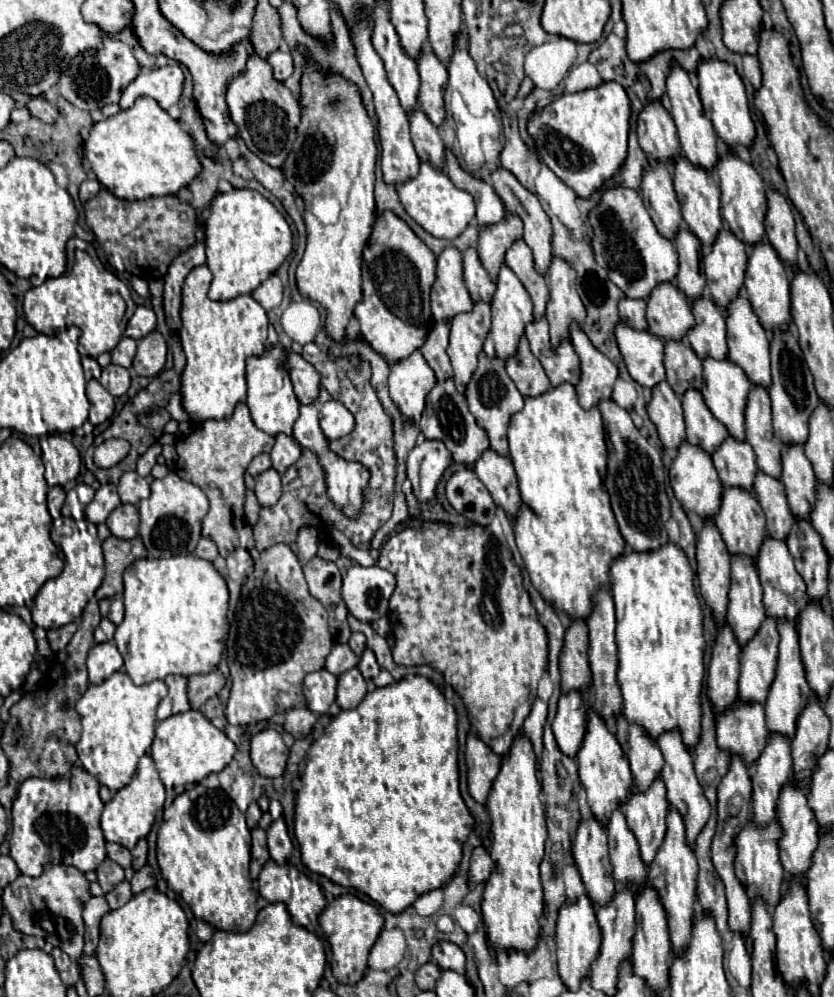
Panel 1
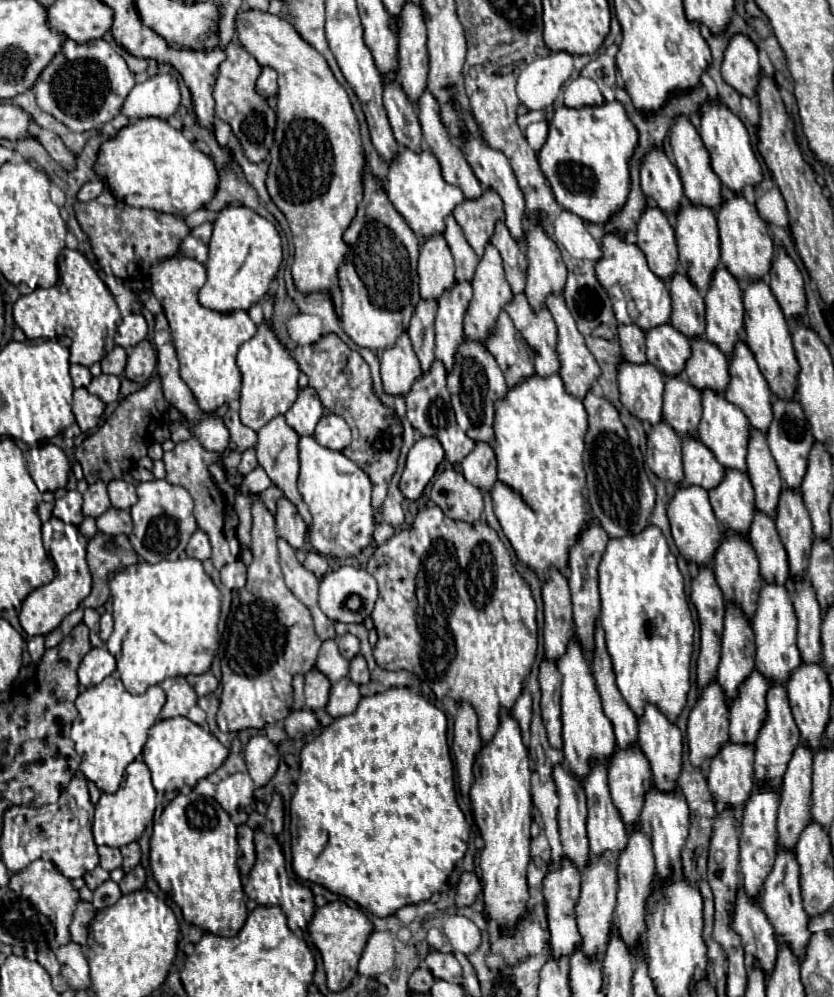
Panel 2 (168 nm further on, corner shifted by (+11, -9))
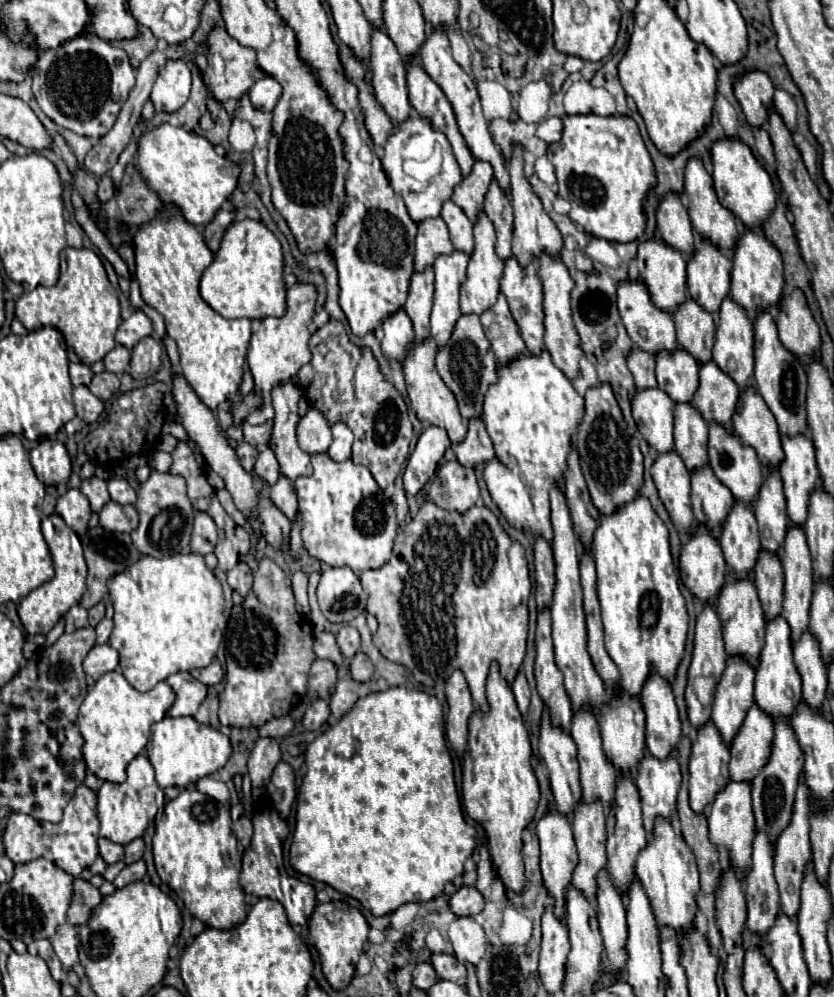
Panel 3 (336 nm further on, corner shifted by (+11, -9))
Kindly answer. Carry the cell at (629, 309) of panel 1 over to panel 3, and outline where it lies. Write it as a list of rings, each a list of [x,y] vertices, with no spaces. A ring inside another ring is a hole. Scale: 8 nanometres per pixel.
[[[632,348],[628,354],[628,370],[634,376],[636,388],[654,388],[656,386],[656,376],[654,376],[654,356],[646,354],[644,350]]]

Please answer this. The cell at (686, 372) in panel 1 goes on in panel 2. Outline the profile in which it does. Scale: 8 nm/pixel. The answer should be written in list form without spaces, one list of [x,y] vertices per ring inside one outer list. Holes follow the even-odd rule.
[[[664,376],[664,420],[680,438],[698,440],[702,394],[684,376]]]

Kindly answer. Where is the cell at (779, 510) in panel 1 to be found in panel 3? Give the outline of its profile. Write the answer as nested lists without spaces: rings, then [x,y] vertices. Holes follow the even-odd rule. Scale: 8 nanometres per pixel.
[[[760,550],[758,562],[754,566],[754,582],[758,588],[758,598],[762,602],[766,620],[782,612],[782,592],[784,592],[784,570],[776,552]]]

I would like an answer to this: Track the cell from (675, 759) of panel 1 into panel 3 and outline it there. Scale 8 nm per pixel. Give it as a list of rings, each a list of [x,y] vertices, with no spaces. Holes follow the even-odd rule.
[[[652,674],[642,688],[642,710],[646,714],[646,746],[654,758],[666,758],[680,744],[680,718],[672,686]]]

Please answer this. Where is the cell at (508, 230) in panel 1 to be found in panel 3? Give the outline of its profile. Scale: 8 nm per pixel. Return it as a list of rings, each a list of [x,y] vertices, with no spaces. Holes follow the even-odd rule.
[[[474,162],[472,174],[466,176],[452,194],[452,202],[464,210],[472,224],[478,222],[478,216],[484,212],[484,198],[492,180],[492,166],[488,162]]]

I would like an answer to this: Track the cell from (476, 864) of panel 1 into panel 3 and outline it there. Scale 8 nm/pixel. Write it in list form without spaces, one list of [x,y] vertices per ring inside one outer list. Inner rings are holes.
[[[462,886],[450,898],[450,908],[456,916],[474,916],[484,908],[484,896],[474,886]]]

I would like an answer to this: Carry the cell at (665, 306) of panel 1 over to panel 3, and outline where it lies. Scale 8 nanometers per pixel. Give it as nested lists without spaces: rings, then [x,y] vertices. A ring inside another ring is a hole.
[[[682,346],[656,354],[656,380],[674,402],[692,402],[698,386],[698,360]]]

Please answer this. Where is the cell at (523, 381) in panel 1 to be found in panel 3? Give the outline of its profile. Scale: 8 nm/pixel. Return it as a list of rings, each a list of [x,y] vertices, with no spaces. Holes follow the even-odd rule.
[[[502,294],[498,296],[498,302],[480,316],[480,322],[492,344],[492,350],[494,350],[500,366],[502,366],[502,362],[510,362],[510,358],[514,358],[514,354],[528,354],[528,348],[518,332],[518,326],[514,322],[514,318],[508,310],[508,304],[506,304],[506,298]]]

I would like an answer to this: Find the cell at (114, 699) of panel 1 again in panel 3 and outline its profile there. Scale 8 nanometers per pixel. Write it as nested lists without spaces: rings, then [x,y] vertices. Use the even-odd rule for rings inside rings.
[[[104,674],[88,690],[88,696],[84,698],[78,714],[78,728],[84,738],[82,754],[88,770],[104,782],[122,784],[126,780],[126,766],[134,756],[142,752],[150,738],[150,726],[166,716],[172,702],[174,692],[166,682],[156,684],[148,692],[138,692],[126,682],[122,674]]]

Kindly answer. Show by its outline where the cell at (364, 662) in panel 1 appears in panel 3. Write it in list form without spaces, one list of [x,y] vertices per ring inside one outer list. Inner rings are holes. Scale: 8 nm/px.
[[[356,652],[356,656],[350,660],[350,676],[356,682],[368,682],[372,678],[374,666],[370,662],[370,658],[364,652]]]

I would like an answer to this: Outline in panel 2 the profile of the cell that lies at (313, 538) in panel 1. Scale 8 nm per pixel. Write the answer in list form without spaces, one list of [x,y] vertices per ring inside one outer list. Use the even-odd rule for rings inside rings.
[[[280,498],[276,504],[276,530],[280,538],[286,538],[286,542],[292,548],[302,548],[302,544],[306,542],[306,524],[300,518],[294,502],[290,502],[288,498]]]

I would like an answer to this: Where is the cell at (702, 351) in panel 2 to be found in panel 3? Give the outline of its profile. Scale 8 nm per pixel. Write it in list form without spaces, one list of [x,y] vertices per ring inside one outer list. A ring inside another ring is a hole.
[[[714,360],[700,364],[700,384],[694,392],[692,404],[700,410],[706,422],[720,422],[728,430],[732,430],[732,414],[738,404],[740,388],[738,384],[724,372],[718,370]]]

